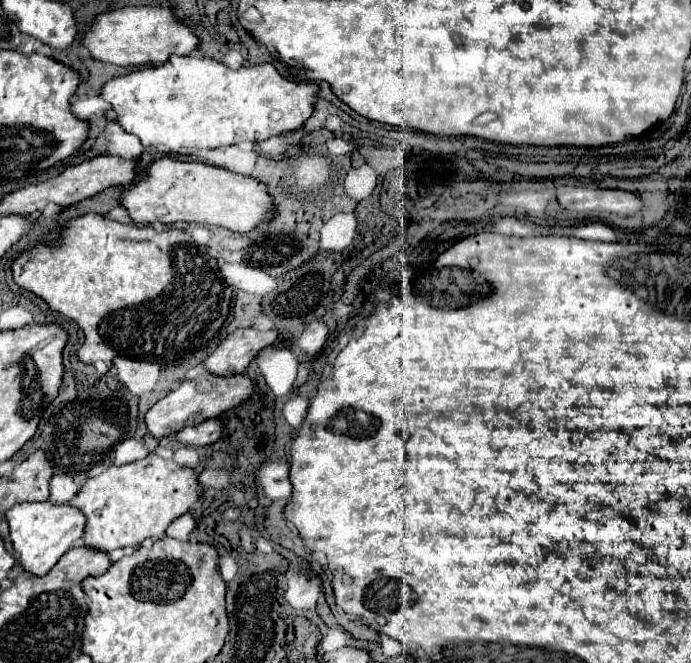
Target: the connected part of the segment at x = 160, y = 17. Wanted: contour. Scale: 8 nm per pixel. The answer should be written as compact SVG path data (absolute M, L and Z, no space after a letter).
M123 7L101 13L93 19L91 29L81 39L81 45L93 59L121 67L165 63L171 55L189 55L197 43L199 39L193 35L191 27L175 21L173 13L163 7Z

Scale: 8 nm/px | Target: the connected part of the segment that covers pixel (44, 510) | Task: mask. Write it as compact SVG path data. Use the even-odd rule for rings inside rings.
M49 501L19 503L9 509L7 521L11 527L9 539L13 543L17 565L37 577L43 577L59 561L59 557L71 545L75 545L77 539L81 539L81 533L85 529L85 517L81 517L77 509L73 509L71 505L51 505Z

